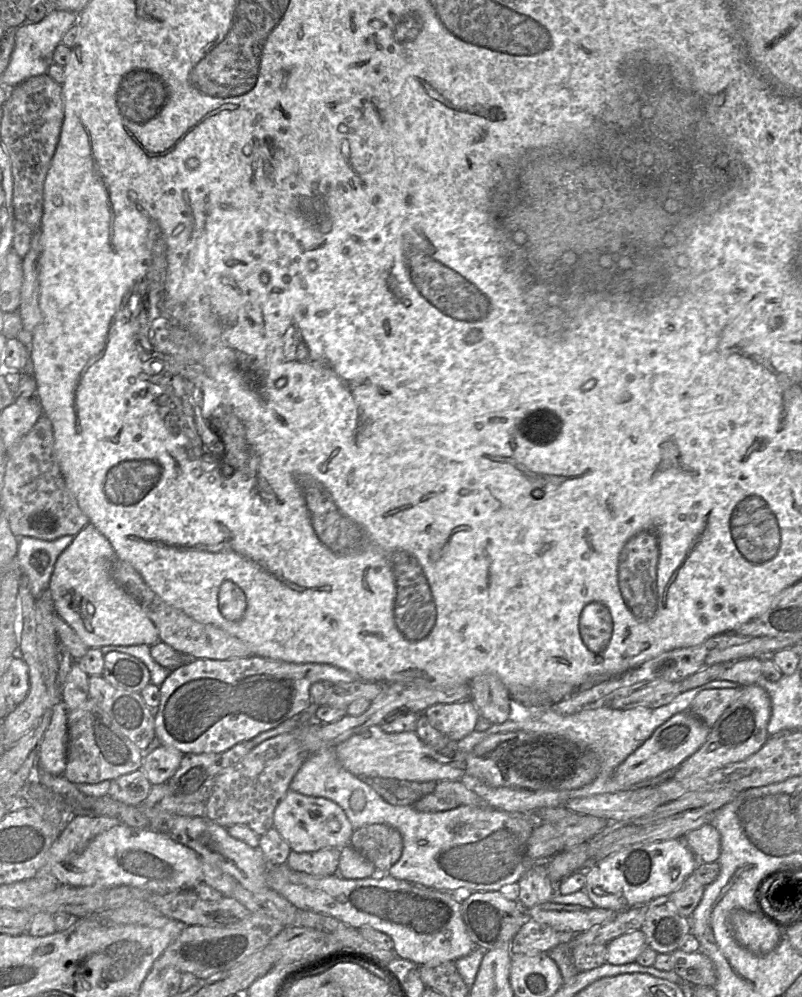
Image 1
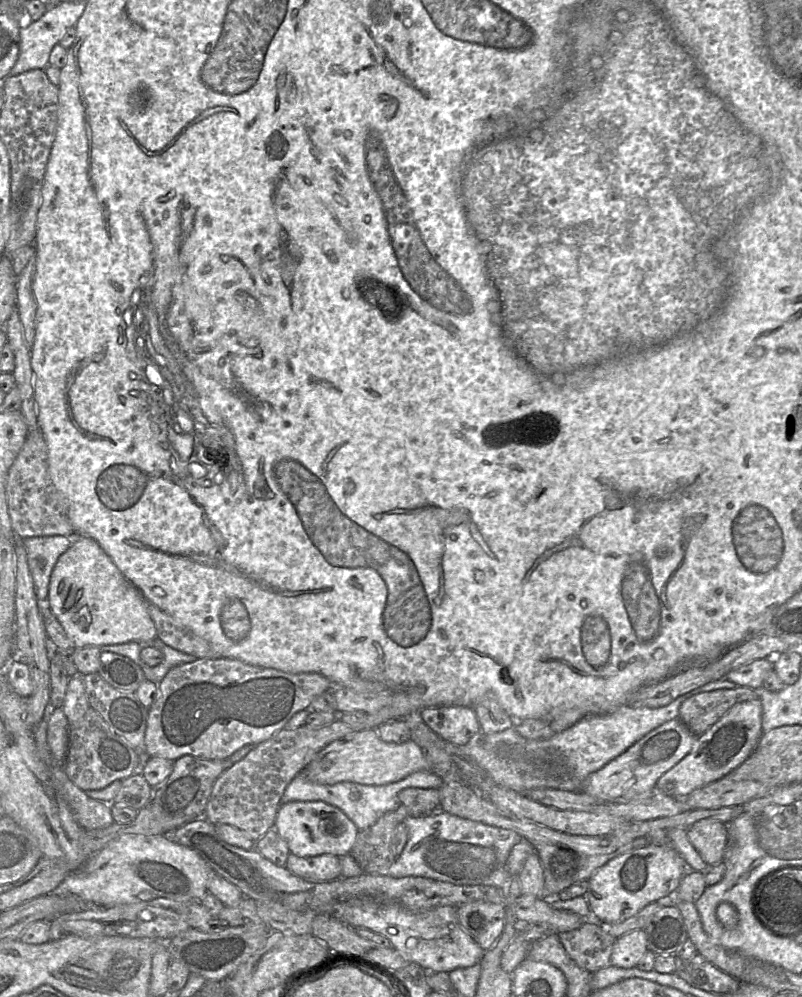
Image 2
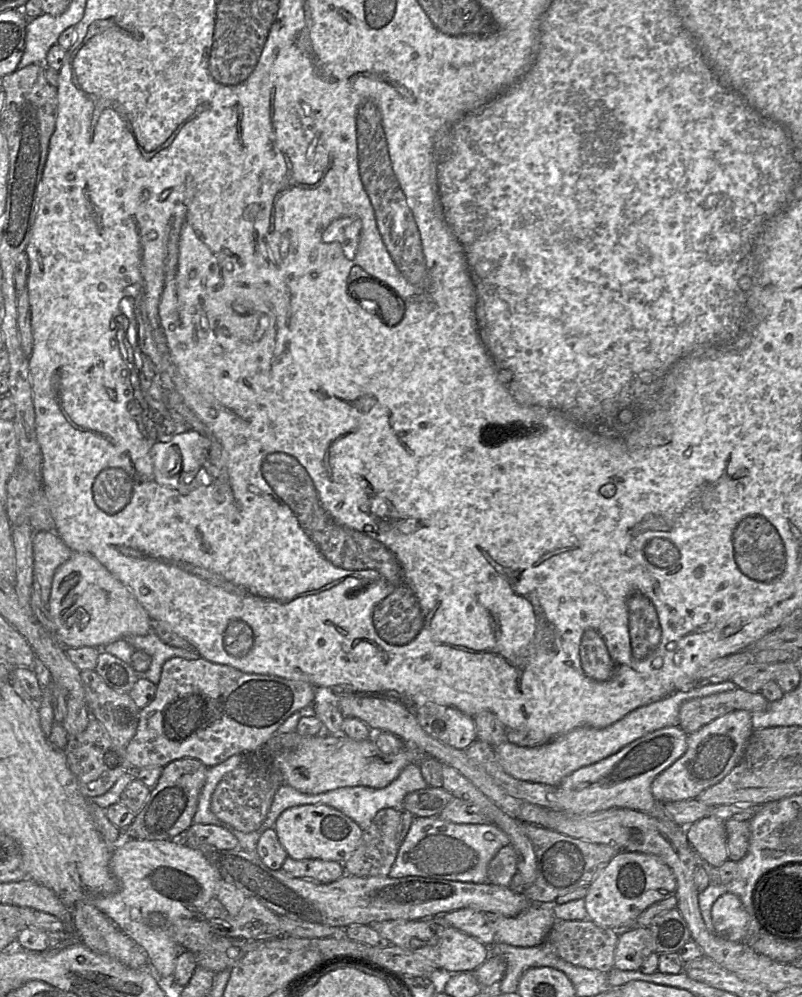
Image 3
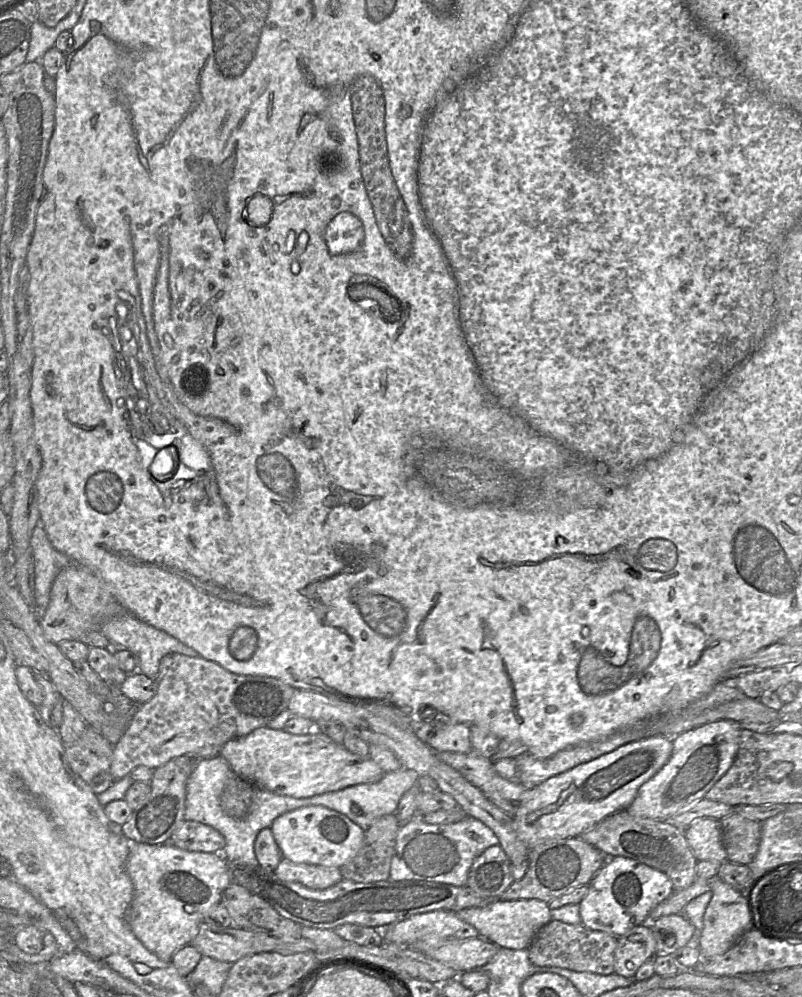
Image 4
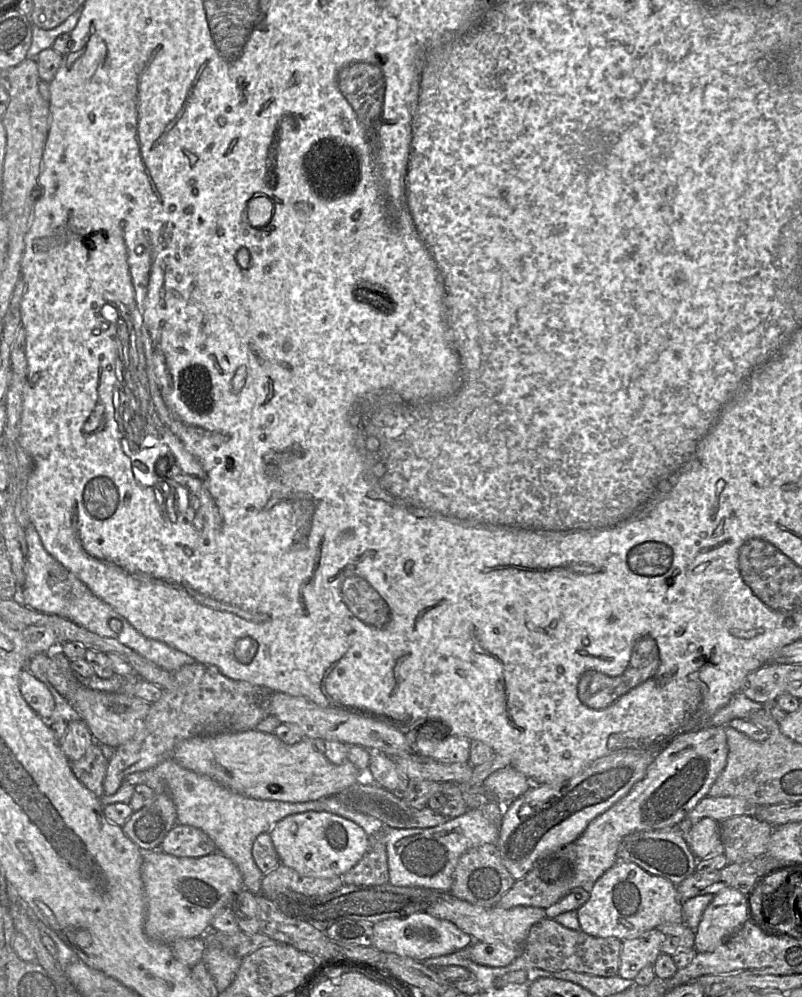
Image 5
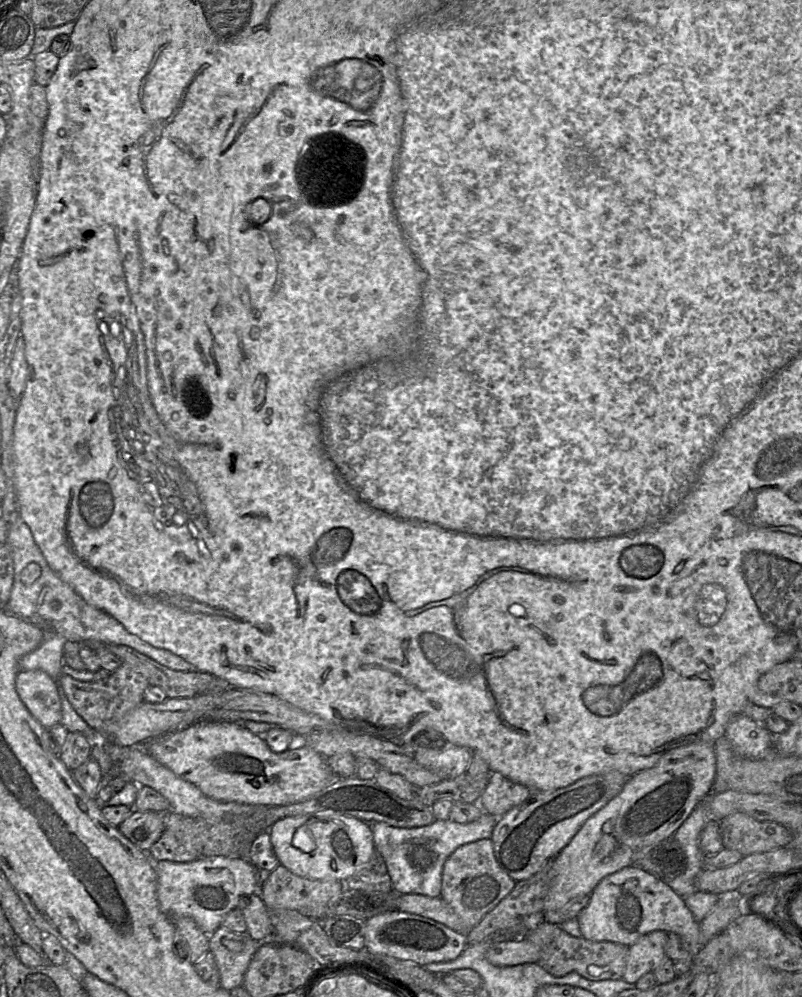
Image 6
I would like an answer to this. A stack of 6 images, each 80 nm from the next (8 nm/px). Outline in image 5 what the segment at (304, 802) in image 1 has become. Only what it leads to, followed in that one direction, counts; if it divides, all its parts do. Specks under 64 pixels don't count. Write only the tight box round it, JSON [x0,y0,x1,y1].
[269,812,368,877]

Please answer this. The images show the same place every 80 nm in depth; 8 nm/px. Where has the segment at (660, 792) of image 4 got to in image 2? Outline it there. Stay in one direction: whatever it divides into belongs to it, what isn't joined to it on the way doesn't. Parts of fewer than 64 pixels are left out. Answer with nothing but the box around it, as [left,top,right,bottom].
[656,699,762,798]

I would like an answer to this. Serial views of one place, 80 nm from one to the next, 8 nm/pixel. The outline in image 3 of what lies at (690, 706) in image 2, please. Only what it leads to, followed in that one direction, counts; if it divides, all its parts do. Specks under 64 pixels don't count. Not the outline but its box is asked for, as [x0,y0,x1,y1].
[678,687,768,734]

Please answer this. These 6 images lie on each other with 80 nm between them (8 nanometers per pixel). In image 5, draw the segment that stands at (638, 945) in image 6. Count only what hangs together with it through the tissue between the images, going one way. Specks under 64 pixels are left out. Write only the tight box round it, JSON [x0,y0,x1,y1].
[618,929,662,979]

